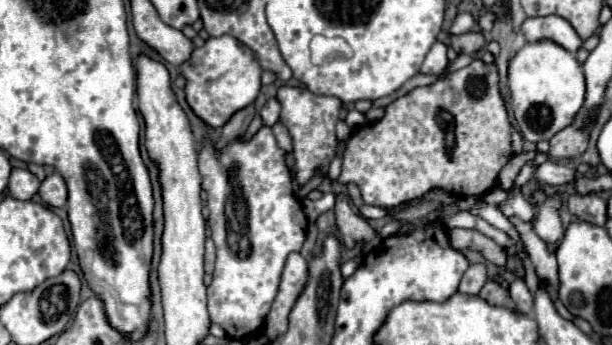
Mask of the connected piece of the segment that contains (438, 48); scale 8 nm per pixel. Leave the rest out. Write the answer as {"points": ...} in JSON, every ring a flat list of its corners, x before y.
{"points":[[435,42,433,46,431,46,431,50,427,52,427,56,425,56,425,62,423,62,423,66,421,66,421,72,423,74,439,74,445,66,447,66,447,46,443,44,443,42]]}

